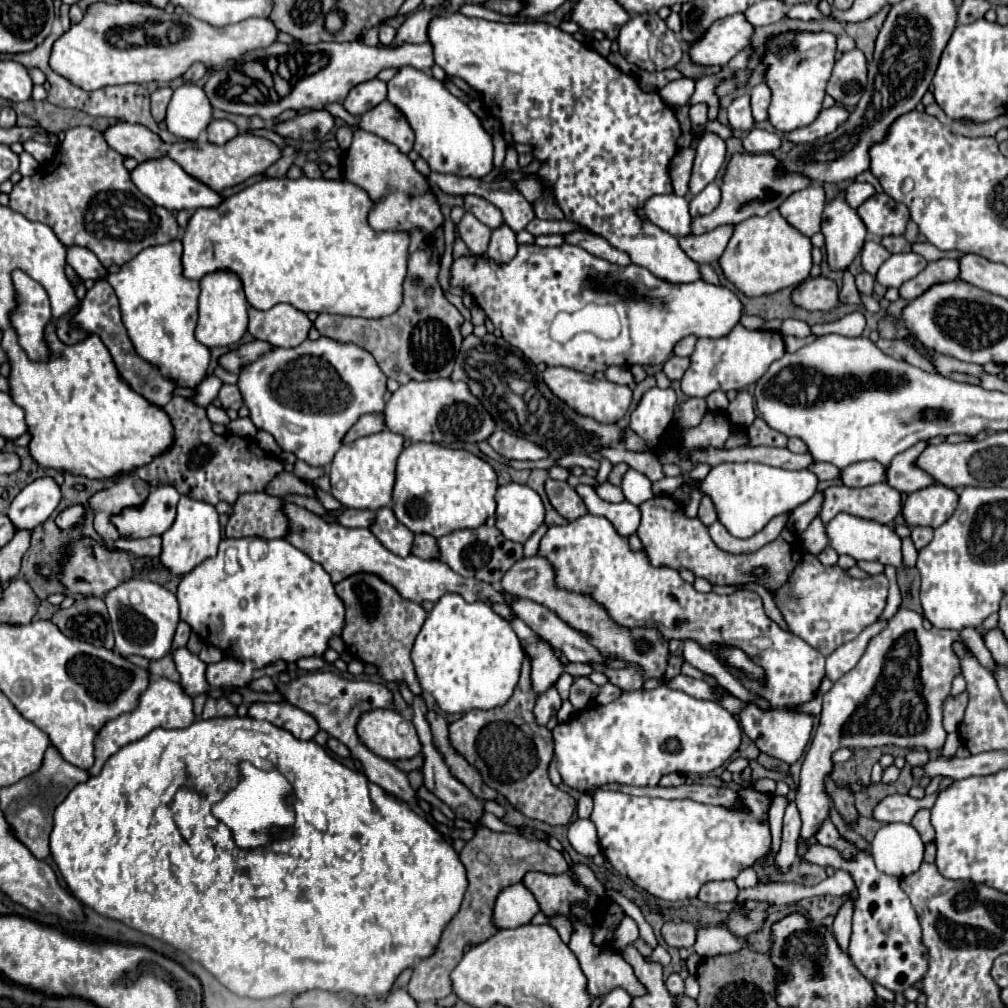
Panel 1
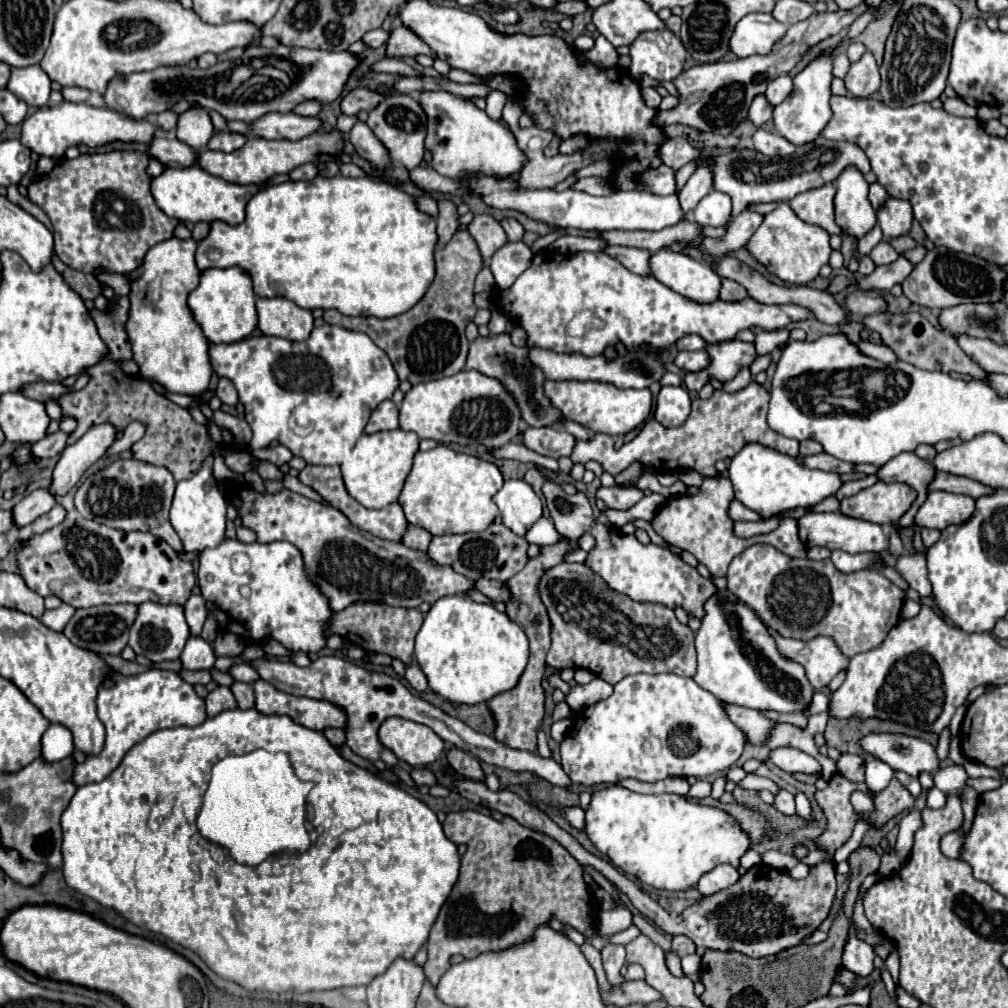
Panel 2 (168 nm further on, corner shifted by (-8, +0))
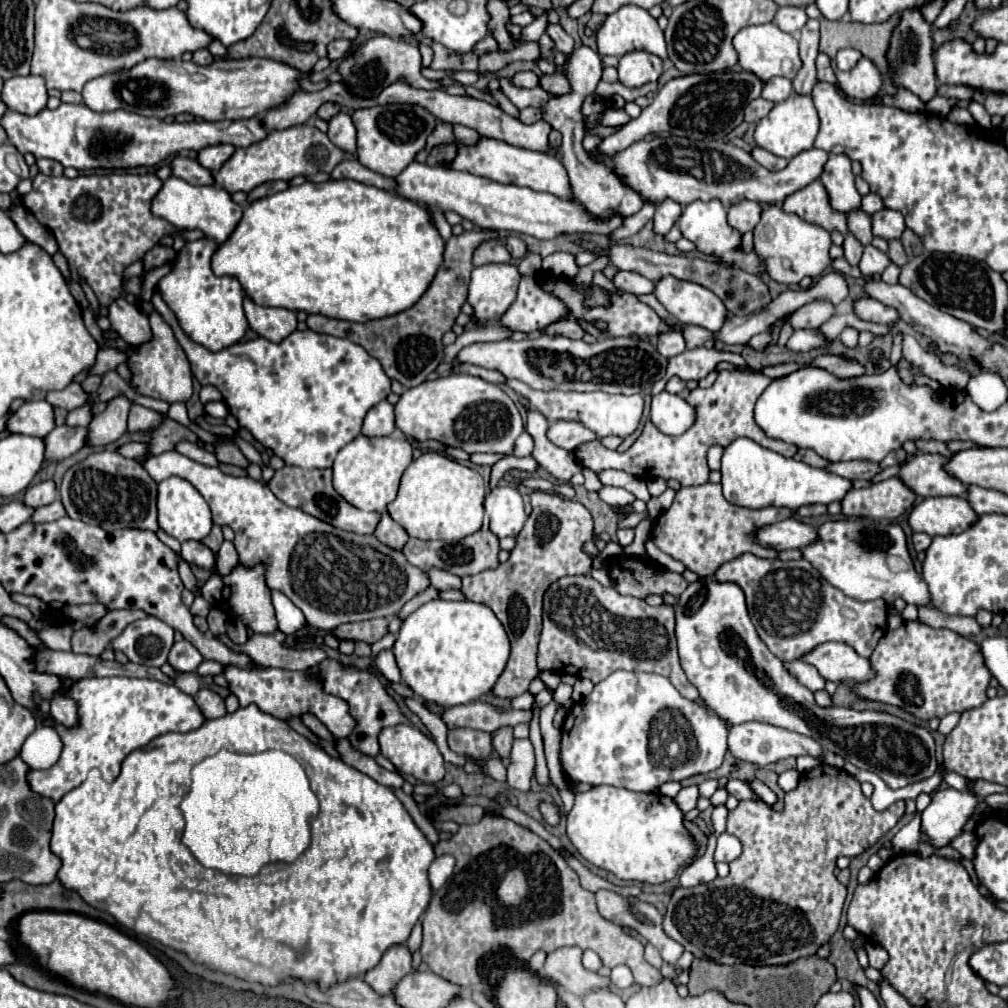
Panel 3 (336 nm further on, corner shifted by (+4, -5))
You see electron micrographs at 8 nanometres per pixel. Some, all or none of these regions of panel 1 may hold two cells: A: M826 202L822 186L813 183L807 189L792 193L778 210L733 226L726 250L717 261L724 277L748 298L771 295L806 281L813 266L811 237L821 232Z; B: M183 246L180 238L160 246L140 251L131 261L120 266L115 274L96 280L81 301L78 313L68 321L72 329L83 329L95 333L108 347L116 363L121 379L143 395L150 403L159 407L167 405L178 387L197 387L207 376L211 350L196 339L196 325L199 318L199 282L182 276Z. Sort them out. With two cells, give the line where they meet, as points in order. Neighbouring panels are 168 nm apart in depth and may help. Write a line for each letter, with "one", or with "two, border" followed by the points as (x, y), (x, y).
A: two, border (778, 210), (792, 226), (810, 238)
B: two, border (106, 277), (107, 282), (117, 296), (120, 318), (135, 350), (179, 386)

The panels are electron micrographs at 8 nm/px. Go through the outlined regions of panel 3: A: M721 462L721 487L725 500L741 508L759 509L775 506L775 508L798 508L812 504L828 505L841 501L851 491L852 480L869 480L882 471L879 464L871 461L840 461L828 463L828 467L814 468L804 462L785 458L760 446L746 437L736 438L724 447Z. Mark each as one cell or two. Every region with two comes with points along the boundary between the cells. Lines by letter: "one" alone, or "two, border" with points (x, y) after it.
A: two, border (825, 469), (831, 473), (842, 475), (851, 481)

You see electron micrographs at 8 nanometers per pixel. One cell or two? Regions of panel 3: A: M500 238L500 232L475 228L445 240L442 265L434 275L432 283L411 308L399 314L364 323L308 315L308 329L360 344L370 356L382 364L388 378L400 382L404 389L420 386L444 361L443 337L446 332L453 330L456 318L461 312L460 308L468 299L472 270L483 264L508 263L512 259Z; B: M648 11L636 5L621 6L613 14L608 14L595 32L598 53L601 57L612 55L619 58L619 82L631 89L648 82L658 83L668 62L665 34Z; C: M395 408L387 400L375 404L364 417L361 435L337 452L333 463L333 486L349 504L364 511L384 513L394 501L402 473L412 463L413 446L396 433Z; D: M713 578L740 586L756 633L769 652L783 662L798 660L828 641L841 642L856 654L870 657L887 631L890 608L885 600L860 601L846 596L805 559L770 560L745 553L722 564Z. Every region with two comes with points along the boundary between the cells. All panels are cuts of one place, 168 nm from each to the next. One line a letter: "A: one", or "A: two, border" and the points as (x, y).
A: two, border (499, 239), (485, 239), (475, 248), (472, 252), (472, 263), (475, 266)
B: two, border (619, 58), (627, 51), (644, 49), (658, 55), (666, 62)
C: two, border (396, 433), (382, 436), (361, 435)
D: one

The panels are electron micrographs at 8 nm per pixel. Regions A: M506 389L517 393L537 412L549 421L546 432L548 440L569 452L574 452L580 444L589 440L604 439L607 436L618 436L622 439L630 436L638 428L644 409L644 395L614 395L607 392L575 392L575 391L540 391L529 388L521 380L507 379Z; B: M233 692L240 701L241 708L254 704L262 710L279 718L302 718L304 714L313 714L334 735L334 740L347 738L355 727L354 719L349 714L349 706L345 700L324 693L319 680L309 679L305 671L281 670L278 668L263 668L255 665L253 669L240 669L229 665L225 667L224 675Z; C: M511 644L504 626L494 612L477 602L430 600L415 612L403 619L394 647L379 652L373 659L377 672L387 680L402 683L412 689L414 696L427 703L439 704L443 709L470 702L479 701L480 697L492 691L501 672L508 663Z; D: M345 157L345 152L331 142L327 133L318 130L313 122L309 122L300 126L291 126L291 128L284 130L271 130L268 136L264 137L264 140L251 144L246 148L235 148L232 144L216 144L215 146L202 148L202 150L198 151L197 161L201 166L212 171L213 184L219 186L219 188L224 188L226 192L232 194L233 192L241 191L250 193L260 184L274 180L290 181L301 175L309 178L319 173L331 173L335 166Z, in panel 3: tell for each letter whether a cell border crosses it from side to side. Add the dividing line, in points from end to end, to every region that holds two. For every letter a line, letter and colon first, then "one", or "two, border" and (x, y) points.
A: two, border (550, 424), (557, 419), (579, 421), (590, 429), (595, 436)
B: one
C: two, border (390, 651), (393, 653), (402, 682)
D: two, border (235, 148), (229, 157), (212, 172)

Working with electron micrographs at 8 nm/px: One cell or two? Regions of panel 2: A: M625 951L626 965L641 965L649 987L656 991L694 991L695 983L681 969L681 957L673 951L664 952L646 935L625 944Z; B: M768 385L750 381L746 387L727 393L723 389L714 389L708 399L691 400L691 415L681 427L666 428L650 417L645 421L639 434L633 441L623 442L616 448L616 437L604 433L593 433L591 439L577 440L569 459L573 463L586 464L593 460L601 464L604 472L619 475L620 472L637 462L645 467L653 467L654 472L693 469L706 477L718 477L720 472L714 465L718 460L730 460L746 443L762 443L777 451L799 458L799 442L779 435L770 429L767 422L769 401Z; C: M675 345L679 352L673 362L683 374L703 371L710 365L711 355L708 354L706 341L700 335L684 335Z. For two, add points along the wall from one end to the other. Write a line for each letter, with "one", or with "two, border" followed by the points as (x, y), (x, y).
A: two, border (665, 952), (664, 961), (667, 968), (674, 975), (684, 976)
B: one
C: two, border (706, 348), (692, 350), (679, 351)

